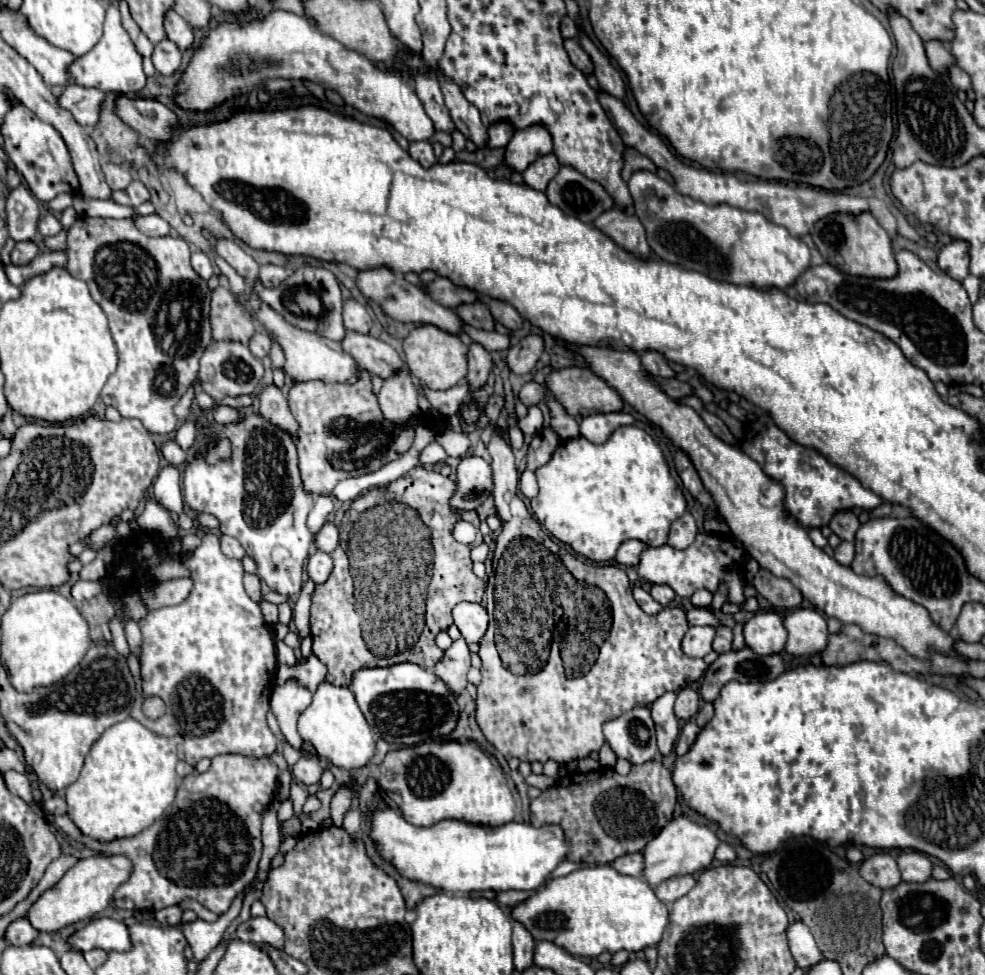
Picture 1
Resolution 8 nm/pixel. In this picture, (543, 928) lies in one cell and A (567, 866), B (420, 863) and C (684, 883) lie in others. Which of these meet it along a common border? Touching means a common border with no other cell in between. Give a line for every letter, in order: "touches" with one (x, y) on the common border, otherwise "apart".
A: touches (568, 873)
B: touches (541, 886)
C: touches (659, 899)

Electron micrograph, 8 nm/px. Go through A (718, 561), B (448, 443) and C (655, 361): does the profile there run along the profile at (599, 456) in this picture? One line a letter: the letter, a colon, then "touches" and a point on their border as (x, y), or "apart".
A: touches (656, 547)
B: apart
C: apart

